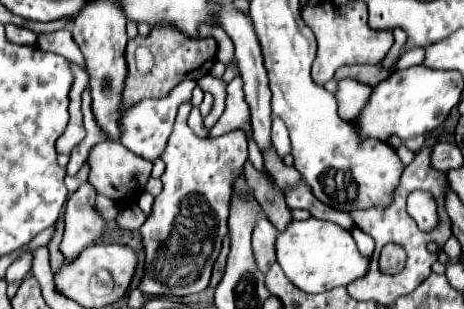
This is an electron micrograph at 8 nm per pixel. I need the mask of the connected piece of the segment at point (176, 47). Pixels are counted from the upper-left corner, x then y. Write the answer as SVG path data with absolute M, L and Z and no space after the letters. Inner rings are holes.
M154 26L148 36L140 36L140 34L134 36L132 40L128 40L128 46L126 46L128 76L126 76L126 86L122 90L124 106L132 106L144 98L164 98L178 82L186 78L200 80L210 72L212 64L216 62L216 50L218 50L218 44L214 38L192 40L192 38L186 38L186 34L182 34L180 30L170 30L168 26ZM138 46L146 46L154 56L154 66L148 74L140 74L136 70L134 52Z

